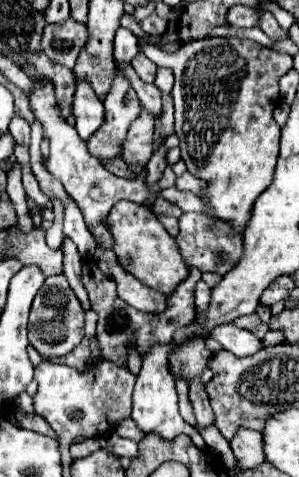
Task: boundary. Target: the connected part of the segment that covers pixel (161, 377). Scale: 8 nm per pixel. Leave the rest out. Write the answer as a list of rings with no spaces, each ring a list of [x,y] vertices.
[[[170,344],[164,346],[152,346],[152,350],[144,356],[142,360],[142,370],[138,374],[136,380],[136,388],[134,388],[134,400],[132,400],[132,420],[136,422],[136,426],[144,432],[144,434],[158,434],[164,440],[172,440],[180,434],[186,434],[194,440],[196,446],[200,446],[202,450],[206,448],[202,436],[198,434],[198,430],[190,424],[186,424],[178,412],[178,394],[176,394],[176,386],[174,386],[174,376],[168,370],[168,354],[170,354]]]

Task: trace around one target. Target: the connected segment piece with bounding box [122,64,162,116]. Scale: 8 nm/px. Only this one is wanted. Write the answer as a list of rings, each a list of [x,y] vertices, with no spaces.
[[[124,64],[124,66],[122,66],[122,72],[124,72],[126,80],[130,82],[130,86],[136,90],[140,104],[142,104],[150,114],[158,116],[160,110],[162,110],[160,90],[158,90],[154,84],[146,84],[146,82],[142,82],[130,64]]]

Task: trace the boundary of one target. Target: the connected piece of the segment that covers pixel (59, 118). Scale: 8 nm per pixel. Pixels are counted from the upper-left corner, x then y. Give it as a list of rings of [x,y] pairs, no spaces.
[[[34,78],[34,88],[28,94],[28,100],[30,100],[30,108],[36,116],[36,120],[42,124],[44,137],[49,139],[50,155],[47,162],[44,163],[45,168],[54,178],[62,180],[66,192],[74,198],[74,202],[80,208],[86,224],[92,228],[92,234],[94,234],[98,246],[110,250],[112,248],[112,236],[108,234],[108,228],[102,224],[102,220],[106,218],[106,214],[110,212],[110,208],[118,200],[126,198],[126,200],[146,202],[150,196],[150,188],[144,186],[144,178],[128,180],[128,178],[118,178],[118,176],[110,174],[98,162],[98,158],[94,158],[88,152],[88,146],[84,140],[80,140],[76,128],[70,126],[66,122],[66,118],[60,114],[60,106],[58,106],[56,94],[54,94],[54,86],[48,78]]]

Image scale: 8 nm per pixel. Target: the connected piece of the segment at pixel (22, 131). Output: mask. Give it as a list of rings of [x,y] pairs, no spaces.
[[[16,116],[12,118],[12,122],[10,122],[10,134],[14,136],[14,140],[18,144],[24,144],[24,146],[30,144],[30,124],[24,122],[24,118],[16,118]]]

